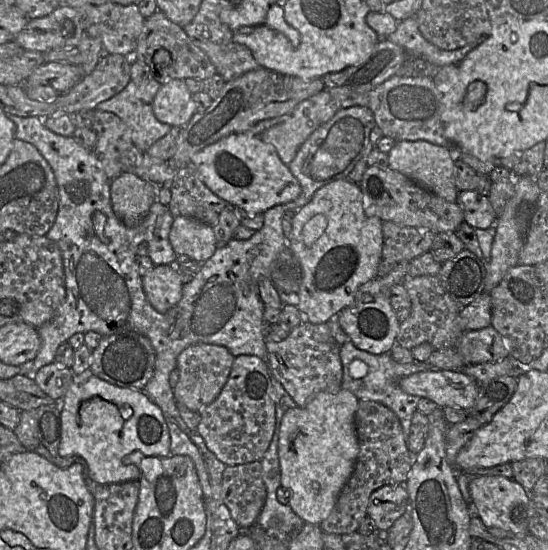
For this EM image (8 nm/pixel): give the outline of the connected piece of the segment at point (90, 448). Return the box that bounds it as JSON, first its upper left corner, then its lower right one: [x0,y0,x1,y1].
[58,376,171,484]

